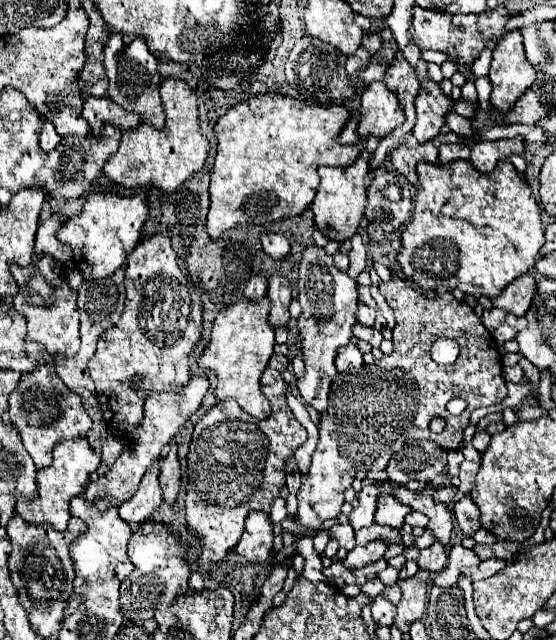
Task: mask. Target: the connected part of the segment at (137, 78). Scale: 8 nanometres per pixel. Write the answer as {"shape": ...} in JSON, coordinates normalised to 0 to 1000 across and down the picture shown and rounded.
{"shape":[[[201,53],[194,59],[194,69],[187,75],[187,109],[198,125],[198,156],[219,166],[223,172],[252,178],[255,191],[266,191],[270,197],[291,200],[295,197],[295,175],[291,175],[291,159],[288,159],[288,116],[284,116],[284,97],[270,84],[259,59],[245,59],[237,69],[223,69],[216,53]]]}

